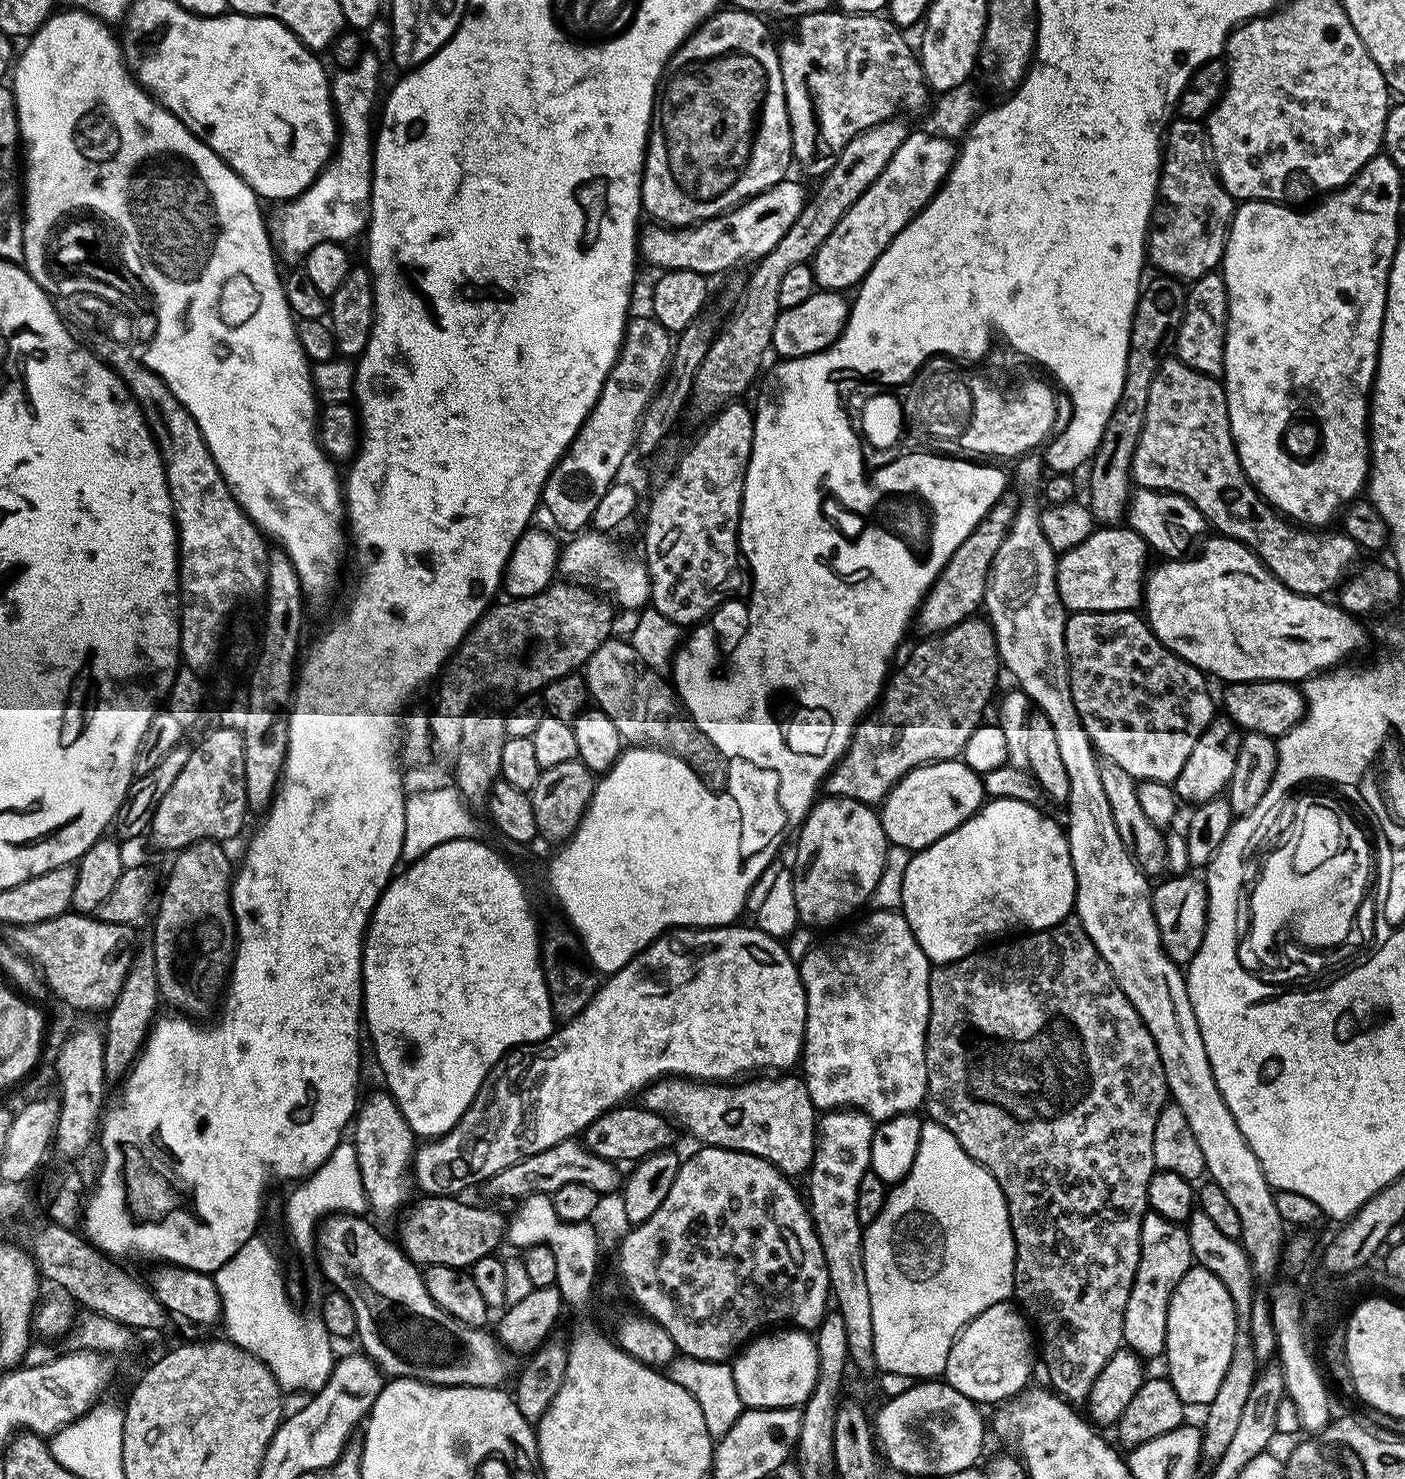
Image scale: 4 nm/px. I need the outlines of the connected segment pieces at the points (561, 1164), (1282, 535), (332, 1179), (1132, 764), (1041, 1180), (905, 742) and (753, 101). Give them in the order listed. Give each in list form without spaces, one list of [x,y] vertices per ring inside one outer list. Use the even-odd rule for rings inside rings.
[[[573,1138],[558,1142],[554,1146],[550,1146],[550,1150],[542,1150],[530,1158],[523,1159],[522,1162],[515,1163],[514,1166],[500,1171],[486,1182],[486,1189],[488,1188],[494,1196],[514,1198],[513,1200],[521,1200],[526,1196],[543,1192],[551,1194],[567,1184],[590,1186],[590,1190],[607,1194],[607,1192],[614,1191],[615,1188],[617,1191],[621,1187],[622,1172],[620,1176],[620,1172],[616,1168],[619,1167],[613,1161],[598,1158],[598,1154],[594,1154],[584,1147],[579,1139]]]
[[[1163,360],[1154,382],[1150,382],[1150,402],[1146,402],[1146,422],[1138,438],[1138,450],[1134,450],[1132,478],[1140,488],[1173,492],[1189,500],[1204,515],[1205,521],[1211,527],[1212,524],[1216,527],[1213,529],[1219,535],[1228,536],[1251,548],[1272,575],[1277,576],[1291,592],[1303,596],[1327,597],[1327,592],[1332,587],[1333,591],[1349,575],[1353,567],[1351,564],[1358,555],[1356,543],[1345,536],[1343,531],[1316,531],[1304,526],[1293,526],[1257,492],[1256,487],[1246,478],[1236,453],[1223,383],[1215,376],[1190,370],[1190,366],[1181,360]]]
[[[350,1142],[339,1144],[316,1172],[293,1188],[284,1218],[291,1242],[302,1252],[311,1253],[315,1249],[316,1233],[325,1218],[335,1214],[365,1215],[369,1209],[361,1171],[358,1170],[356,1148]]]
[[[1136,610],[1071,613],[1066,619],[1064,637],[1070,694],[1093,748],[1104,760],[1122,766],[1122,770],[1138,782],[1153,780],[1172,784],[1176,781],[1178,774],[1182,774],[1186,758],[1190,758],[1190,750],[1194,750],[1194,742],[1198,742],[1214,719],[1205,673],[1181,656],[1175,656],[1152,633],[1147,619]]]
[[[1069,918],[1052,928],[1044,928],[1041,932],[1028,932],[1021,936],[1024,936],[1021,940],[1012,940],[1009,944],[1000,944],[997,948],[989,947],[987,950],[974,951],[969,956],[956,960],[953,964],[941,964],[929,971],[930,1018],[928,1019],[928,1041],[926,1042],[926,1070],[928,1071],[926,1109],[928,1108],[927,1115],[942,1126],[946,1126],[946,1130],[950,1130],[950,1134],[954,1134],[954,1138],[958,1138],[962,1150],[966,1150],[966,1154],[970,1154],[970,1158],[977,1160],[998,1182],[998,1186],[1008,1203],[1008,1221],[1012,1227],[1012,1236],[1016,1240],[1016,1265],[1014,1266],[1014,1282],[1012,1283],[1015,1303],[1023,1309],[1027,1319],[1034,1325],[1035,1331],[1038,1333],[1039,1343],[1041,1345],[1044,1343],[1044,1364],[1048,1367],[1049,1380],[1047,1380],[1047,1383],[1065,1400],[1069,1402],[1077,1402],[1076,1400],[1084,1402],[1088,1399],[1088,1391],[1094,1386],[1094,1378],[1098,1378],[1098,1374],[1102,1374],[1102,1366],[1106,1366],[1106,1362],[1110,1362],[1113,1354],[1124,1344],[1124,1311],[1126,1310],[1126,1302],[1130,1298],[1130,1290],[1134,1286],[1134,1274],[1138,1270],[1142,1218],[1150,1211],[1148,1206],[1148,1187],[1154,1171],[1152,1163],[1154,1158],[1154,1126],[1158,1122],[1158,1114],[1164,1109],[1164,1105],[1169,1103],[1170,1097],[1166,1074],[1164,1073],[1158,1050],[1154,1046],[1154,1038],[1150,1038],[1150,1034],[1146,1030],[1138,1010],[1134,1010],[1134,1006],[1126,998],[1124,991],[1118,986],[1110,966],[1106,966],[1106,962],[1098,954],[1094,942],[1086,934],[1086,930],[1081,926],[1079,920]]]
[[[979,615],[958,622],[950,630],[929,635],[908,656],[908,661],[891,673],[878,703],[856,725],[844,757],[836,763],[822,785],[829,796],[852,798],[869,806],[884,803],[885,796],[910,770],[939,760],[955,760],[964,751],[970,736],[985,719],[984,711],[992,700],[996,679],[1002,676],[996,635],[987,619]]]
[[[729,6],[717,10],[709,16],[691,36],[687,42],[668,58],[664,75],[658,85],[656,93],[656,106],[652,110],[652,130],[648,134],[648,151],[644,153],[644,177],[640,187],[640,202],[645,213],[648,212],[653,221],[659,222],[669,228],[691,228],[694,224],[701,224],[715,216],[721,216],[735,208],[737,204],[744,203],[751,196],[762,194],[770,190],[779,180],[789,175],[788,163],[793,163],[792,151],[792,123],[788,121],[788,103],[782,82],[780,69],[780,54],[777,45],[772,44],[772,36],[763,19],[754,12],[744,12],[742,9]]]

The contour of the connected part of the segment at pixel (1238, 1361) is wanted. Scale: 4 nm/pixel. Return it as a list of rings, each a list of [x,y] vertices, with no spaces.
[[[1193,1211],[1186,1221],[1188,1237],[1190,1238],[1190,1250],[1192,1259],[1197,1265],[1210,1274],[1214,1274],[1230,1290],[1230,1298],[1236,1307],[1236,1348],[1230,1354],[1230,1366],[1226,1366],[1226,1378],[1222,1378],[1222,1386],[1218,1386],[1218,1394],[1214,1394],[1212,1401],[1206,1406],[1208,1412],[1204,1416],[1202,1423],[1202,1456],[1205,1461],[1215,1462],[1223,1457],[1226,1446],[1233,1441],[1233,1435],[1237,1431],[1241,1413],[1245,1407],[1246,1398],[1250,1395],[1250,1388],[1258,1373],[1258,1361],[1254,1354],[1252,1345],[1252,1334],[1250,1332],[1250,1313],[1254,1297],[1252,1297],[1252,1263],[1248,1260],[1248,1255],[1244,1245],[1234,1236],[1222,1234],[1210,1218],[1202,1211]]]

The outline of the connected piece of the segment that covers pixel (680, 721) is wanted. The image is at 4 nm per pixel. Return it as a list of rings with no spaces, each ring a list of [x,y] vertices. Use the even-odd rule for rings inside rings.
[[[609,638],[602,646],[598,646],[582,669],[591,703],[605,712],[618,728],[618,734],[629,745],[664,746],[667,740],[699,741],[700,731],[682,715],[682,705],[665,677],[646,666],[627,639],[616,639]]]

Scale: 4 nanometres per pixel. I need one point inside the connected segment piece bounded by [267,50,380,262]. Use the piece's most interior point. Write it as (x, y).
(335, 208)

